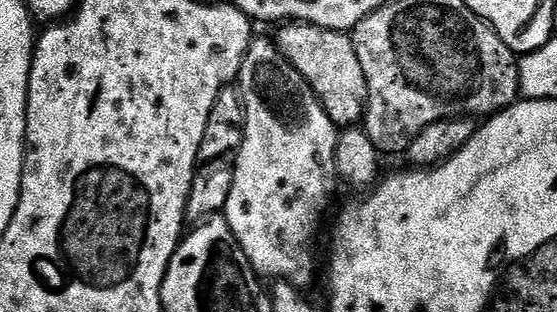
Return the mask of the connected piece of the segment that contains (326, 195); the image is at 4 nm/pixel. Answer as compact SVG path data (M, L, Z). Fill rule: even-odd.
M257 38L249 45L247 54L241 63L241 71L237 73L235 84L241 93L241 101L245 107L245 133L240 148L236 149L235 152L237 164L232 165L231 198L227 198L227 206L223 213L225 221L231 226L239 246L243 246L243 254L247 254L247 258L258 277L277 276L273 278L280 278L282 281L292 284L298 290L305 290L305 287L312 282L313 275L317 272L317 252L313 249L313 243L317 240L317 231L321 228L321 219L324 218L325 211L328 210L329 203L333 200L333 191L336 190L337 184L339 185L337 167L335 166L335 146L337 145L339 129L336 124L331 122L331 118L327 118L327 110L323 110L323 106L319 102L315 90L307 82L307 78L303 78L303 74L285 57L272 39L261 40L261 38Z

